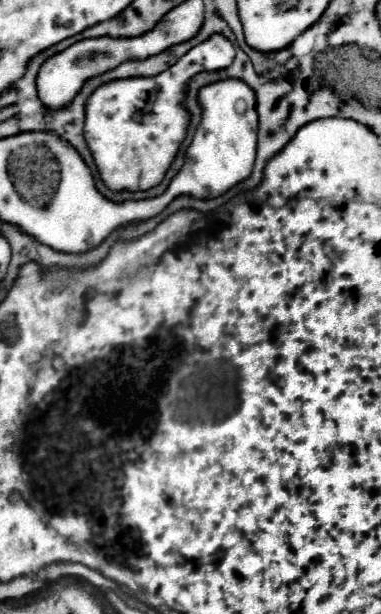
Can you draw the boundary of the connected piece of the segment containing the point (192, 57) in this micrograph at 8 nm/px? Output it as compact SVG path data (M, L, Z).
M211 36L191 48L177 64L151 78L123 78L99 86L87 100L85 140L93 154L101 180L113 192L137 192L157 186L173 164L189 126L189 110L183 106L189 82L199 72L215 72L231 66L233 44L223 36Z

